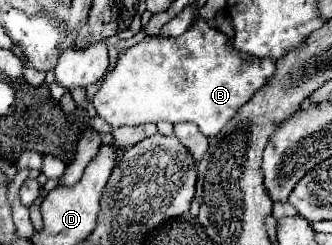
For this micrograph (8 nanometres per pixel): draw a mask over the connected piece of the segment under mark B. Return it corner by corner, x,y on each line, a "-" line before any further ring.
198,19
182,37
154,37
130,47
104,77
92,105
112,127
136,127
158,121
176,125
190,121
196,123
206,137
216,137
234,113
274,75
274,69
276,65
270,59
242,61
236,51
228,47
224,33
212,29
204,19

